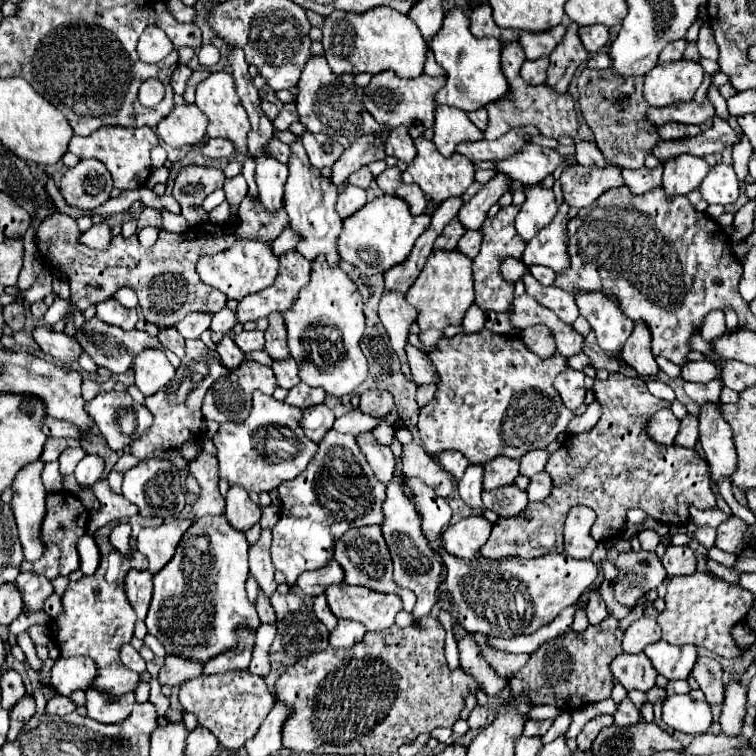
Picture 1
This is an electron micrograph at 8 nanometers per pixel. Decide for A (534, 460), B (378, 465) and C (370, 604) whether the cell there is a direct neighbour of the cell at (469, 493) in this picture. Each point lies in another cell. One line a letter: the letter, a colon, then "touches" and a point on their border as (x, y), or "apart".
A: apart
B: apart
C: apart

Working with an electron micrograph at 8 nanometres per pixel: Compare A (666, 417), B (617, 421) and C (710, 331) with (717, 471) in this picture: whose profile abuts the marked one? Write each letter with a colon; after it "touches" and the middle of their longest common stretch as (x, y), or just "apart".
A: apart
B: touches (707, 466)
C: apart

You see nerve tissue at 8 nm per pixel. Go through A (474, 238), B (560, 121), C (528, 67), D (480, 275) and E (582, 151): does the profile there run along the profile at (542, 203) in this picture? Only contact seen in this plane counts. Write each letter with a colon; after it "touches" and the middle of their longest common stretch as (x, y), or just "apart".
A: apart
B: apart
C: apart
D: touches (515, 227)
E: apart

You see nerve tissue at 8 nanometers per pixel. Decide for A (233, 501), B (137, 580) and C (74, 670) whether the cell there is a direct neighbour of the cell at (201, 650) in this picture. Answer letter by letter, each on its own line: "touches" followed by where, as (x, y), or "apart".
A: touches (231, 525)
B: touches (151, 597)
C: apart

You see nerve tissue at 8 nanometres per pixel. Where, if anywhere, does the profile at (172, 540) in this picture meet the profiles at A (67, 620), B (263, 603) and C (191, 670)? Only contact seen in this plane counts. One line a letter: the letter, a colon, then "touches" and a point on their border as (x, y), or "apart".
A: touches (141, 551)
B: apart
C: apart

